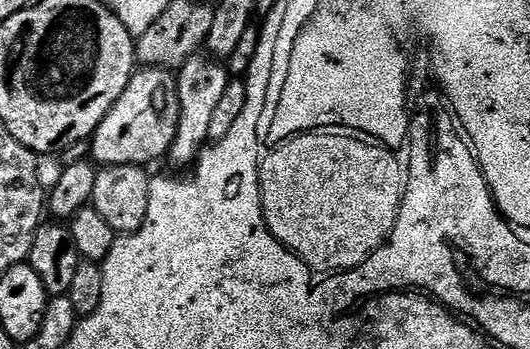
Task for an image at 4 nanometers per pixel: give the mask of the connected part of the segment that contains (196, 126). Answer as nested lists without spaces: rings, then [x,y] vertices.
[[[197,53],[193,55],[186,65],[180,68],[175,76],[176,92],[178,93],[178,105],[180,116],[178,117],[178,131],[174,133],[172,147],[166,156],[167,162],[172,162],[176,167],[184,167],[195,164],[199,159],[202,148],[209,142],[210,120],[214,109],[218,106],[218,100],[222,93],[226,93],[226,85],[230,81],[230,74],[223,62],[213,61]]]

